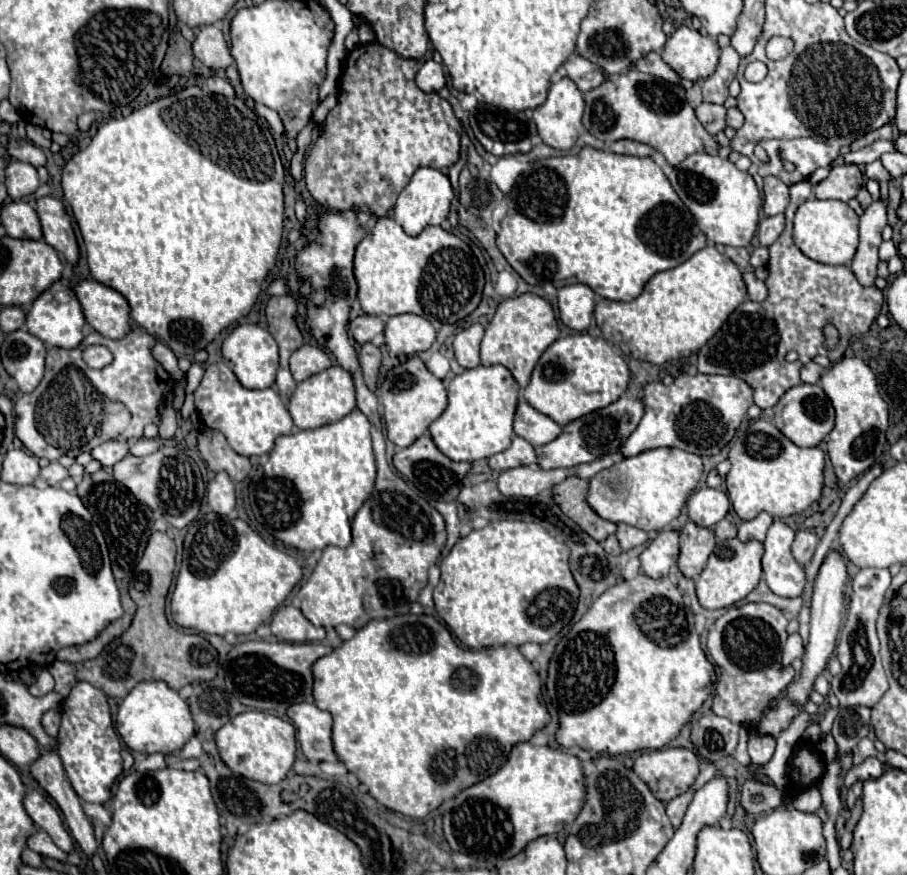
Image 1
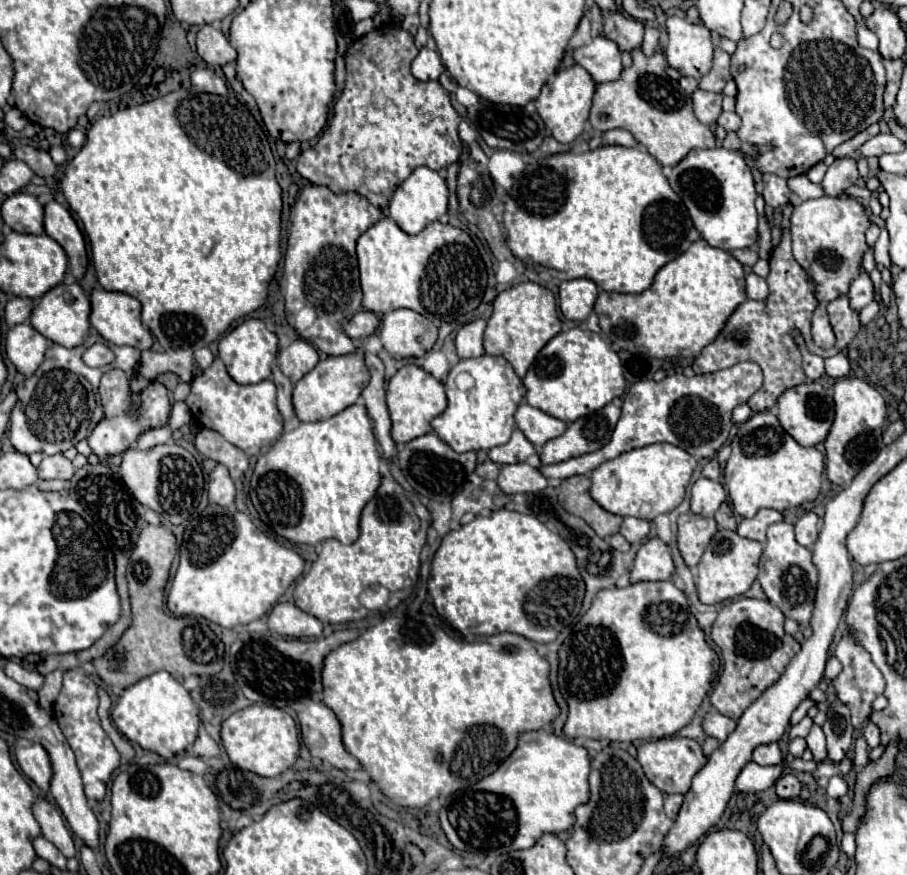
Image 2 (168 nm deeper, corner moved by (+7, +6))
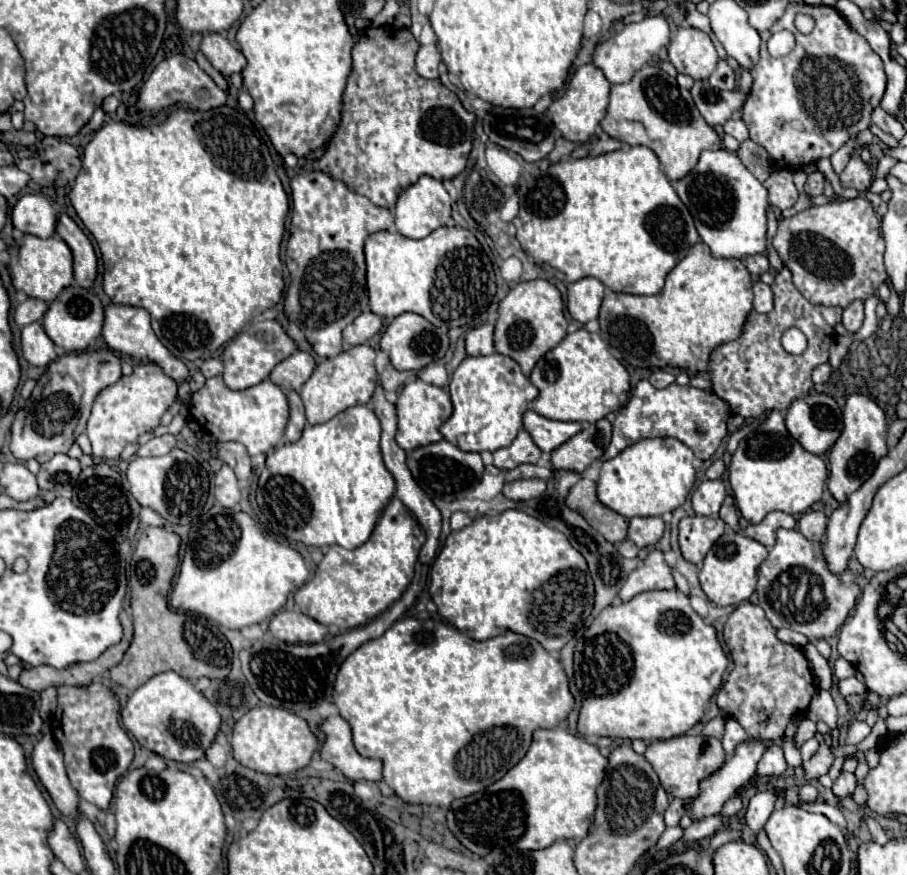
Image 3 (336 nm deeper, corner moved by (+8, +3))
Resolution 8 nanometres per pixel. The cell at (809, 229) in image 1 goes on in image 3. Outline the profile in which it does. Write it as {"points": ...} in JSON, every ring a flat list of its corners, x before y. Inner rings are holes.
{"points":[[865,197,857,199,837,199,821,207,809,207,789,219,779,223,779,231,773,239,773,247,777,249,783,263,793,273,795,287,803,293,807,301,813,305,839,305,847,307,853,299,867,299,877,287,885,281,885,265,883,265,883,251,885,243,881,239,881,219,873,211,871,201]]}

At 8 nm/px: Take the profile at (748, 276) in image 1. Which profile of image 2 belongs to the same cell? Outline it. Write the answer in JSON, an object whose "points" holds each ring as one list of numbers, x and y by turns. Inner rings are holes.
{"points":[[748,274,746,276,746,294,750,300,766,300,766,296,768,296,766,280,756,274]]}

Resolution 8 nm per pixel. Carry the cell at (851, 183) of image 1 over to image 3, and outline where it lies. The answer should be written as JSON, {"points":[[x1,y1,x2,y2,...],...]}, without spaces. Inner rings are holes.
{"points":[[853,155,851,161,847,163,847,167,843,169,843,173,839,175,839,181,841,185,847,189,847,187,855,187,857,191,865,193,873,181,873,175,869,171,869,167,861,161,859,155]]}

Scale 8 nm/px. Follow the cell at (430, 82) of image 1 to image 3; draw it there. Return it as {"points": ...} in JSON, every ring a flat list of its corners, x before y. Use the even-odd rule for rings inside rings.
{"points":[[421,45,415,57,415,65,417,65,417,73,425,79,437,79,439,77,439,67,441,63,441,55,439,49,435,45]]}

